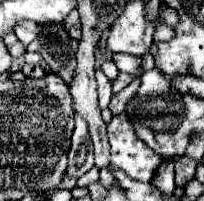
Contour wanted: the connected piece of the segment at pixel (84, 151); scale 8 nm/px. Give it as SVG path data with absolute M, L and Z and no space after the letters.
M77 115L75 117L75 131L71 137L67 175L77 179L77 177L85 175L91 167L93 167L93 143L89 143L89 131L85 127L85 121Z

